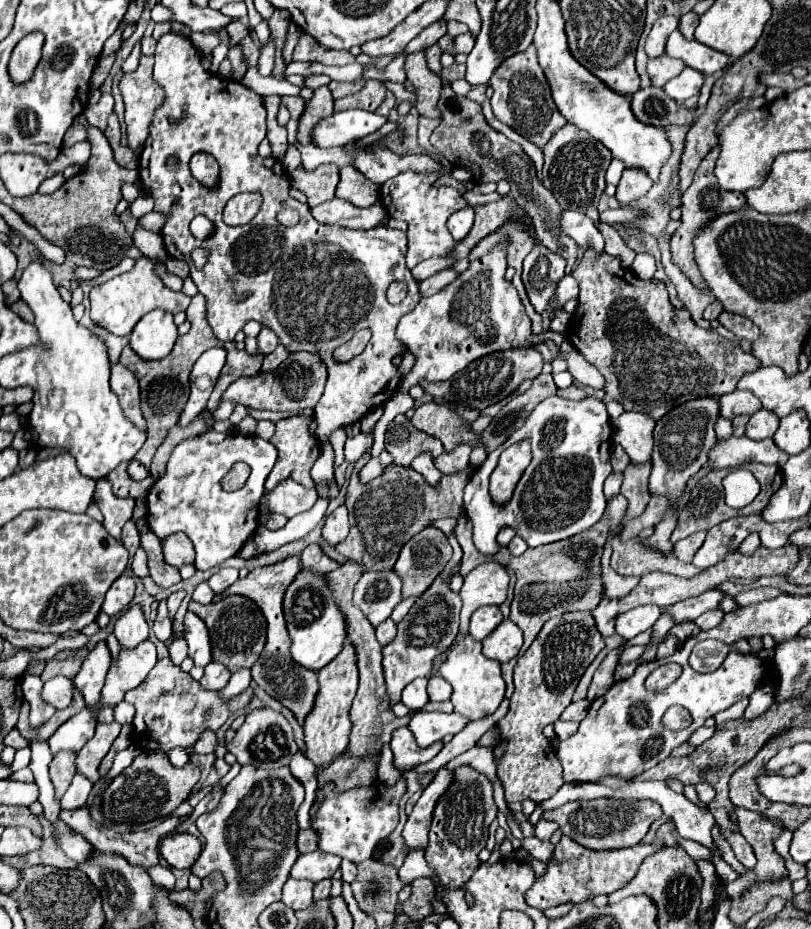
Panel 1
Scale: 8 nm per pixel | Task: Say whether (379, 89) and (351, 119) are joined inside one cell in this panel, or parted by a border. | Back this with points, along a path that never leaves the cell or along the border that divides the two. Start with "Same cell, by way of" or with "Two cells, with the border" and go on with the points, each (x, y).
Two cells, with the border (334, 112), (346, 111), (347, 109), (352, 108), (366, 109), (367, 111), (375, 112)

